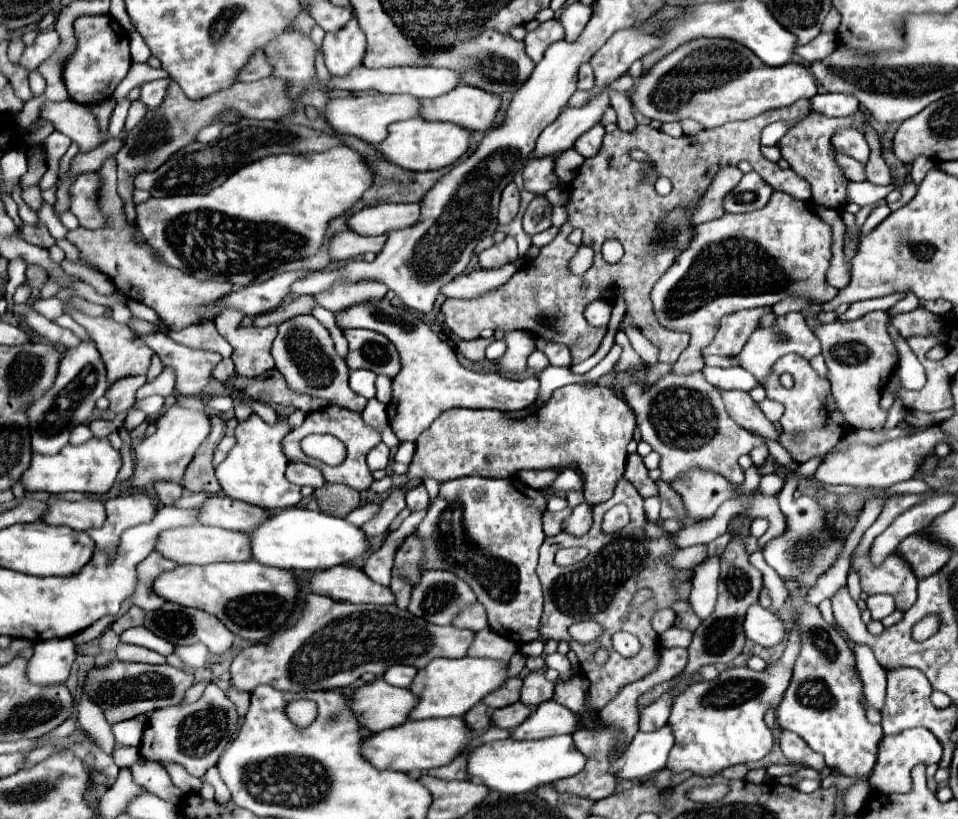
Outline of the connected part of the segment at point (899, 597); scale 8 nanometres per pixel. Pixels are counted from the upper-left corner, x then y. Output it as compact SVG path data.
M891 554L881 566L873 566L867 556L855 560L857 574L861 578L861 588L867 594L891 594L895 606L901 612L907 612L917 600L917 578L909 564Z

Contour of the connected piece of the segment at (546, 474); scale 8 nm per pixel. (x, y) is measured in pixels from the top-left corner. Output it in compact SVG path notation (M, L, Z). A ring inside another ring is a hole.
M539 470L539 472L519 472L519 476L523 478L523 482L531 488L541 488L541 486L547 486L549 482L555 480L559 472L555 470Z

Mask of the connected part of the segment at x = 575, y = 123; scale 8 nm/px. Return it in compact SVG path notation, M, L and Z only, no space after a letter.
M603 90L597 98L593 98L587 106L583 108L567 108L565 112L559 114L559 118L549 124L539 140L535 150L531 152L529 158L547 158L553 154L561 154L567 148L573 148L575 140L589 130L593 124L599 122L603 116L603 110L609 106L607 102L607 90Z

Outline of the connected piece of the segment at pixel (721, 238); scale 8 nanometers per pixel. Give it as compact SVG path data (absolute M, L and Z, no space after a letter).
M775 192L765 208L745 214L723 214L717 220L703 222L695 228L689 246L677 256L673 266L655 284L651 298L653 310L661 326L673 330L685 330L691 334L687 350L673 366L677 374L689 374L703 368L703 348L709 346L717 334L719 320L743 308L773 306L775 302L799 294L809 302L829 302L837 296L837 288L827 286L825 272L831 260L831 230L803 200L795 200L785 192Z

